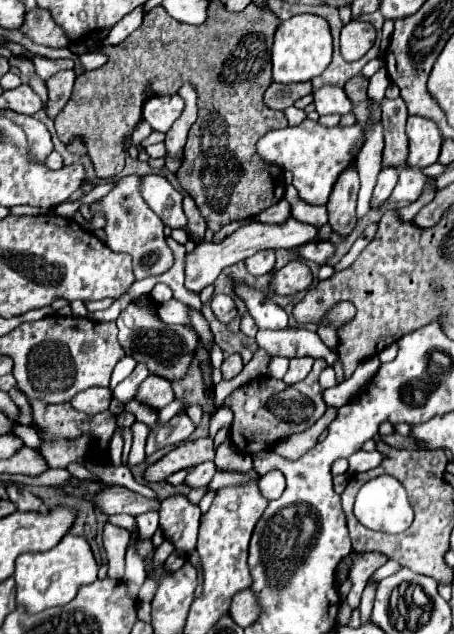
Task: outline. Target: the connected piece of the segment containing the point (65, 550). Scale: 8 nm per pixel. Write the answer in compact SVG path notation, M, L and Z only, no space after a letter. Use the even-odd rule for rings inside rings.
M66 534L48 552L28 552L16 560L16 606L26 608L28 614L38 614L54 606L68 604L80 590L80 586L92 584L98 574L98 564L88 542L82 536Z

